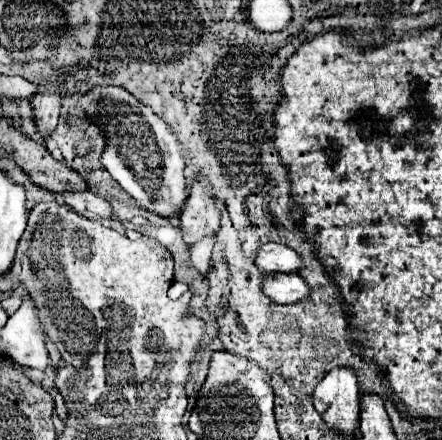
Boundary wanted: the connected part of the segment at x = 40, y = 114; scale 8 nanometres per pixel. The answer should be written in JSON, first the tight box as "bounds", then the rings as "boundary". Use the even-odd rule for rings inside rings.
{"bounds":[32,88,60,140],"boundary":[[[40,88],[40,94],[34,96],[32,104],[32,116],[34,116],[34,124],[38,134],[42,136],[42,140],[46,140],[58,124],[58,116],[60,116],[60,94],[54,94],[48,88]]]}

